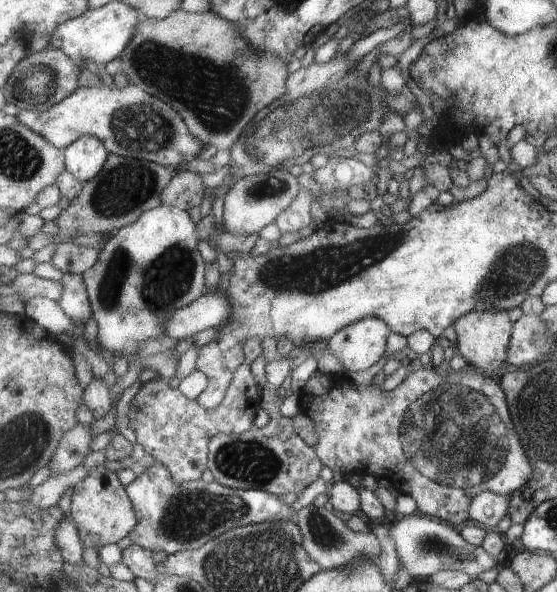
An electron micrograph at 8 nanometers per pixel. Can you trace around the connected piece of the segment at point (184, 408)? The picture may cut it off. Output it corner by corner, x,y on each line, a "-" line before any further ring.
241,361
237,374
224,397
221,405
215,409
206,410
199,405
197,399
190,400
171,386
170,380
160,377
157,381
151,381
141,386
137,391
134,399
131,401
129,409
129,425
134,430
137,437
137,443
145,449
154,461
160,460
161,463
172,473
175,481
182,484
183,482
192,482
201,480
204,471
209,469
210,450
209,445
211,438
225,432
226,434
242,434
255,429
256,415
261,408
267,403
265,395
266,388
261,388
256,383
256,377
252,373
252,368
247,361

